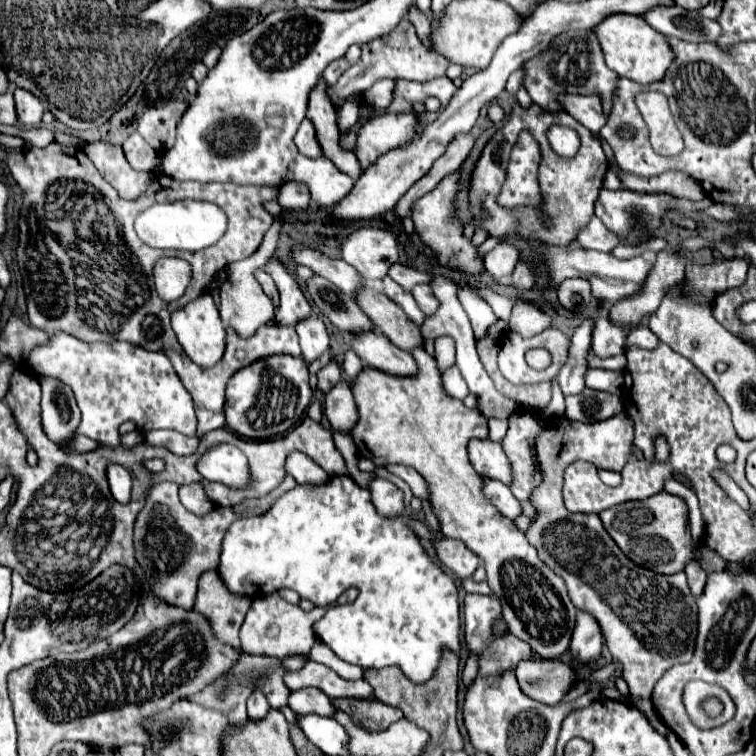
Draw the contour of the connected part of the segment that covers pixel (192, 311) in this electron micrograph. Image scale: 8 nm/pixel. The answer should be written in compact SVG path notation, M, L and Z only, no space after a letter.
M203 293L197 299L189 301L185 307L177 309L171 315L171 325L173 325L173 331L175 331L183 351L199 367L213 367L213 363L217 363L223 357L223 351L225 351L225 327L221 323L221 317L219 317L219 311L217 311L217 305L215 305L211 293Z

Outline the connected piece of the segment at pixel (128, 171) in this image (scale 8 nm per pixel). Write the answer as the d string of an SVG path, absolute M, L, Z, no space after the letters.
M95 141L95 143L85 143L83 151L89 155L89 159L101 171L101 175L113 187L117 187L117 191L123 199L135 199L147 189L147 185L151 181L151 173L135 171L127 163L121 147Z

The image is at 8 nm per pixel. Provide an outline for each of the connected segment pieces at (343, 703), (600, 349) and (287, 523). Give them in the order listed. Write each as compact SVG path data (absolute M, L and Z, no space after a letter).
M333 699L333 705L341 711L345 711L353 723L367 729L369 733L385 731L391 723L403 719L403 711L391 705L385 705L377 699L371 701L359 701L359 699Z
M601 317L593 325L593 335L591 335L591 351L597 357L611 357L617 353L623 353L625 339L629 331L621 329L613 323L609 323L609 317Z
M339 475L339 477L333 477L333 479L331 479L331 481L329 481L329 483L325 483L325 485L297 485L297 487L295 487L295 489L291 489L291 491L287 491L287 493L285 493L285 495L283 495L283 497L281 497L281 499L277 499L277 501L275 501L275 503L273 503L273 507L271 507L271 509L269 509L269 511L267 511L267 513L263 513L263 515L259 515L259 517L243 517L243 519L237 519L237 521L235 521L235 523L233 523L233 525L231 525L231 527L229 527L229 531L227 531L227 535L225 535L225 539L223 539L223 553L221 553L221 565L219 565L219 573L221 573L221 577L223 577L223 581L225 581L225 585L227 585L227 587L229 587L229 591L233 591L233 593L239 593L239 595L251 595L251 597L257 597L257 595L267 595L267 593L273 593L273 591L279 591L279 589L293 589L293 591L297 591L297 593L299 593L299 595L301 595L301 597L303 597L303 599L309 599L309 601L313 601L313 603L315 603L315 605L323 605L323 607L329 607L329 605L333 605L333 603L335 603L335 601L337 601L337 597L339 597L339 595L341 595L341 593L343 593L343 591L345 591L345 589L349 589L349 587L357 587L357 589L359 589L359 597L357 597L357 599L355 599L355 601L353 601L353 603L351 603L351 605L333 605L333 607L329 607L329 609L327 609L327 613L325 613L325 615L323 615L323 619L321 619L321 621L317 621L317 623L315 623L315 627L313 627L313 629L315 629L315 633L317 633L317 637L319 637L319 639L321 639L321 641L323 641L323 643L327 643L327 645L329 645L329 647L331 647L331 649L333 649L333 653L335 653L335 655L337 655L337 657L341 657L341 659L343 659L343 661L347 661L347 663L353 663L353 665L359 665L359 667L363 667L363 669L383 669L383 667L391 667L391 665L397 665L397 667L399 667L399 669L401 669L401 671L403 671L403 673L405 673L405 677L407 677L407 679L409 679L409 681L413 681L413 683L425 683L425 681L429 681L429 679L431 679L431 677L433 677L433 675L435 675L435 671L437 671L437 661L439 661L439 659L441 659L441 651L443 651L443 649L449 649L449 651L453 651L453 653L455 653L455 655L459 655L459 653L461 653L461 625L459 625L459 615L457 615L457 609L459 609L459 607L457 607L457 585L455 585L455 581L453 581L453 577L449 577L449 575L447 575L447 573L445 573L445 571L443 571L443 569L441 569L441 567L439 567L439 565L437 565L437 563L435 563L435 561L433 561L433 559L431 559L431 557L429 557L429 555L427 555L427 551L425 551L425 549L423 549L423 545L421 545L421 543L419 543L419 539L417 539L417 535L415 535L415 533L413 533L413 529L411 529L411 527L409 527L409 525L407 525L407 519L405 519L405 517L383 517L383 515L379 515L379 513L377 513L377 511L375 511L375 507L373 507L373 503L371 503L371 495L369 495L369 489L367 489L367 487L361 487L361 485L357 485L357 483L355 483L355 481L353 481L353 479L351 479L351 477L347 477L347 475Z

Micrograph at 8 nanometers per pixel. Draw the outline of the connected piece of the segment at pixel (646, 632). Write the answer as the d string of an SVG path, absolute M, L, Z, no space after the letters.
M629 415L611 417L597 425L561 421L561 425L553 425L539 435L535 447L543 485L531 497L531 503L539 509L539 517L531 519L527 539L539 551L539 557L565 579L575 607L589 611L599 621L611 655L623 665L629 701L666 736L670 729L653 707L651 693L657 679L669 667L689 663L695 651L697 603L687 587L687 577L683 571L659 575L635 565L609 537L599 515L567 511L561 495L563 471L571 463L583 459L597 469L621 469L631 459L633 421Z

